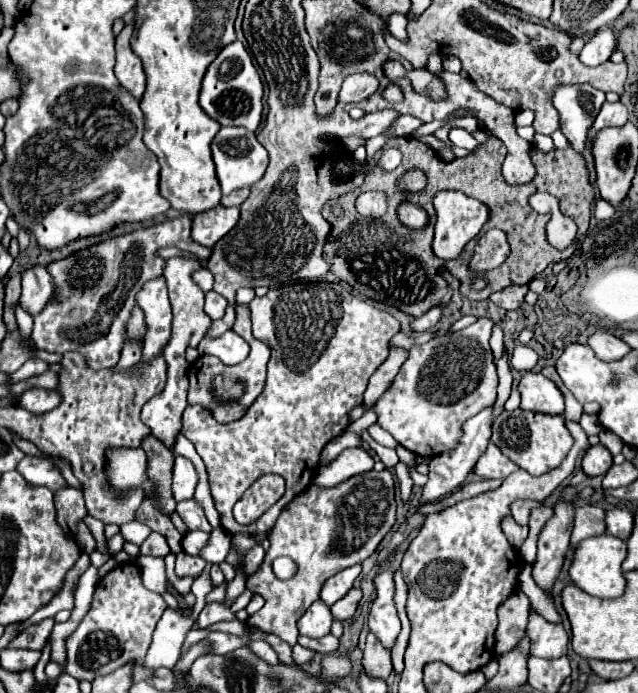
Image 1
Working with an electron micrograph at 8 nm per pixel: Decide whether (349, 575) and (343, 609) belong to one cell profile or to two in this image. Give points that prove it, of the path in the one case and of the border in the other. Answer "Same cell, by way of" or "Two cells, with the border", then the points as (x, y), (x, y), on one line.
Two cells, with the border (331, 607), (336, 602), (338, 602), (340, 598), (346, 596), (346, 594), (348, 594), (348, 592), (353, 588), (353, 586)

